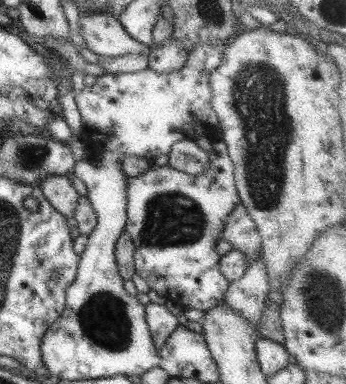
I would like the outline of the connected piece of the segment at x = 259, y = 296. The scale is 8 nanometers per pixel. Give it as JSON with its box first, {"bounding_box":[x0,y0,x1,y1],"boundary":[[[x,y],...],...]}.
{"bounding_box":[222,250,270,330],"boundary":[[[260,250],[246,272],[238,280],[229,283],[222,303],[230,305],[235,312],[248,319],[257,330],[270,288],[265,258]]]}

